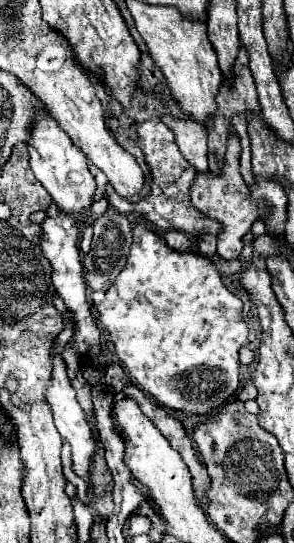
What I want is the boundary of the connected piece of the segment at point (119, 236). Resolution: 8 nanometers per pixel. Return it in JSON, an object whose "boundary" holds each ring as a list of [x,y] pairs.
{"boundary":[[[111,204],[107,206],[105,214],[101,214],[95,224],[93,224],[93,242],[91,242],[91,252],[85,256],[83,266],[85,266],[85,280],[93,290],[107,290],[111,286],[111,282],[115,280],[115,276],[123,270],[123,266],[127,264],[127,254],[131,248],[131,240],[133,240],[133,224],[129,222],[129,218],[121,212],[117,212]]]}

